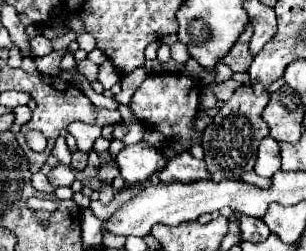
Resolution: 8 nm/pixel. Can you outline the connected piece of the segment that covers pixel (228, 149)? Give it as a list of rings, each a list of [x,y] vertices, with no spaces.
[[[240,85],[232,99],[222,105],[218,115],[212,119],[212,123],[202,133],[202,147],[204,147],[204,161],[210,173],[222,173],[224,177],[230,175],[242,175],[246,171],[254,169],[256,151],[260,141],[268,135],[268,125],[262,119],[262,111],[270,101],[270,93],[262,93],[260,97],[254,95],[250,85]]]

